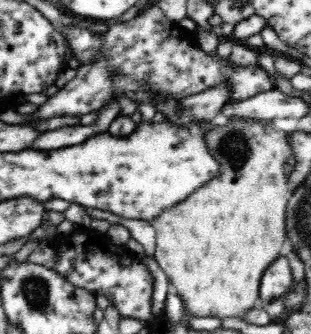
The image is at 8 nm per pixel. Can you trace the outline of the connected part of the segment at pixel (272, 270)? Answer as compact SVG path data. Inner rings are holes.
M280 255L264 271L260 281L259 300L273 301L293 286L293 271L290 268L288 257Z

